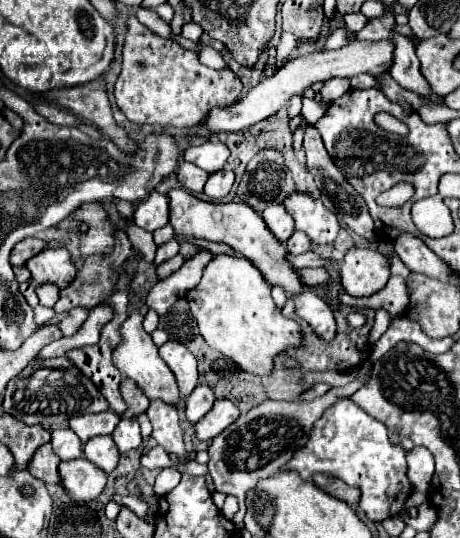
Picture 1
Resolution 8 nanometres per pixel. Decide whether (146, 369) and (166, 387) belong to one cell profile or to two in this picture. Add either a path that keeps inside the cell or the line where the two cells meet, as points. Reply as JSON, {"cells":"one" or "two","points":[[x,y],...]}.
{"cells":"one","points":[[154,373]]}

